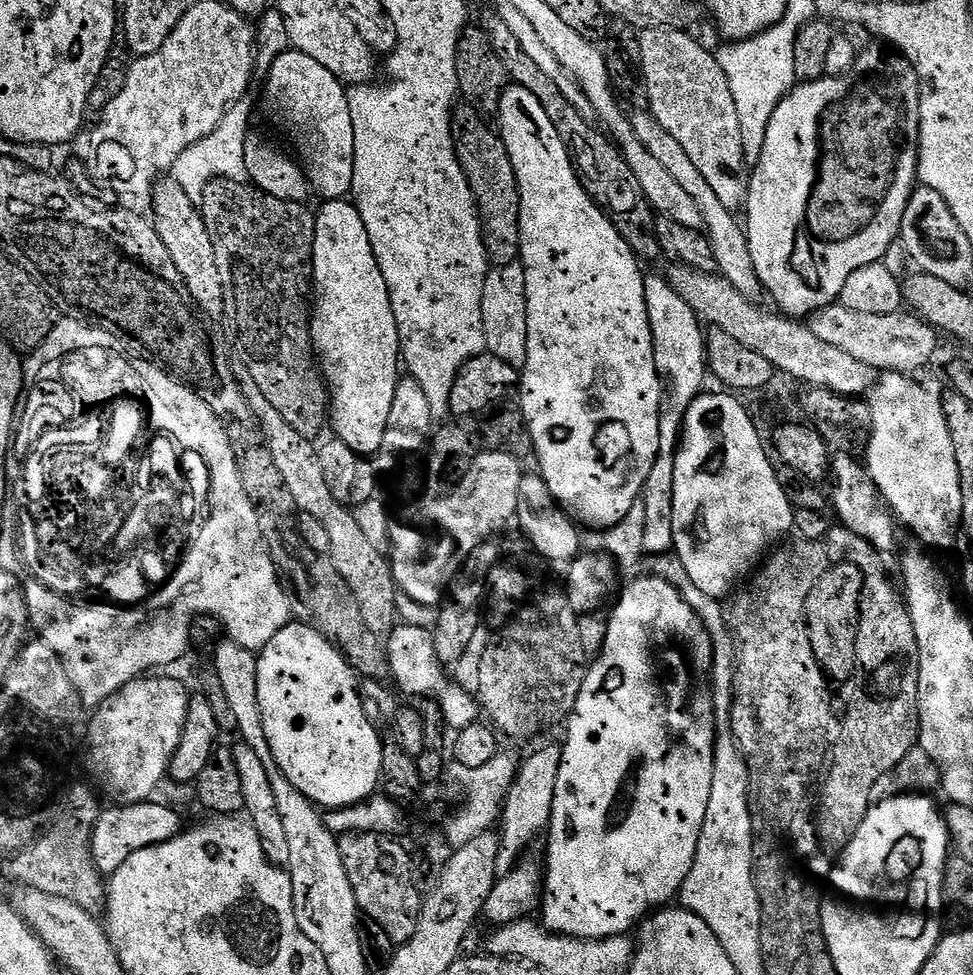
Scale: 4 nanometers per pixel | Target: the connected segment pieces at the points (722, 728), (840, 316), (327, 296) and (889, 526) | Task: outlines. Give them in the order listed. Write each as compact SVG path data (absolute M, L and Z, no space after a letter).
M672 552L645 555L644 561L641 562L640 572L670 582L670 586L674 586L674 590L678 590L678 594L682 594L686 606L690 606L690 610L694 610L694 614L698 614L698 618L702 618L702 626L706 626L712 639L710 679L717 726L716 745L714 746L714 782L710 786L710 806L706 806L706 822L702 826L702 834L698 838L694 866L690 866L690 874L686 874L686 882L680 888L678 900L689 912L702 918L702 922L706 922L706 926L710 926L710 930L714 930L717 936L727 938L735 924L753 926L758 919L758 903L752 876L752 824L750 806L748 805L748 767L732 733L732 693L736 686L736 647L728 628L725 605L720 600L710 598L710 594L702 594L702 590L698 590L698 586L694 586L690 574L686 574L686 566L682 566L682 558L678 558Z
M838 302L812 313L807 326L817 338L822 338L822 342L842 350L842 354L850 354L850 358L858 358L858 362L875 368L880 374L915 373L915 368L931 362L938 337L937 330L923 323L916 314L904 310L894 314L858 314L854 310L846 310L846 306Z
M347 199L342 200L325 200L319 205L320 212L315 213L316 218L316 233L314 239L316 239L316 273L315 282L317 283L317 309L315 320L315 339L316 348L319 349L320 354L324 357L324 364L332 362L334 364L334 380L328 386L330 389L330 400L338 400L338 402L330 402L330 406L338 406L338 408L330 408L330 428L335 433L340 428L338 424L338 410L344 412L344 418L346 420L360 420L362 424L362 418L364 418L364 410L368 408L368 426L356 426L356 440L347 440L350 442L350 446L356 446L356 453L359 456L365 458L372 458L373 455L379 453L383 446L383 435L386 432L387 419L390 415L391 403L394 402L395 390L397 384L402 379L402 353L400 351L400 335L398 334L398 322L394 318L394 310L392 309L392 303L390 302L390 294L388 293L388 287L386 286L386 278L382 278L382 270L378 266L378 258L374 254L374 246L370 246L370 234L366 234L366 226L362 222L360 217L360 211L357 210L355 203L349 202Z
M837 455L830 465L831 480L830 508L831 511L836 511L837 518L844 523L843 527L863 538L877 553L885 554L884 552L890 551L896 544L898 524L881 499L867 467L855 456Z

